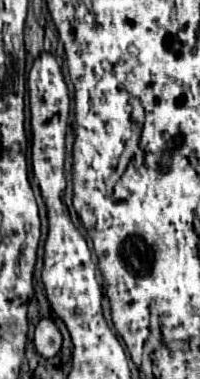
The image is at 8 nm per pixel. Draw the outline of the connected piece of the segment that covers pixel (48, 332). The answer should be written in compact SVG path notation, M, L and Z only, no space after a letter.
M42 319L36 325L34 343L36 343L36 349L38 349L38 353L42 357L54 357L60 351L60 347L62 347L62 335L60 335L58 327L54 325L54 321Z

